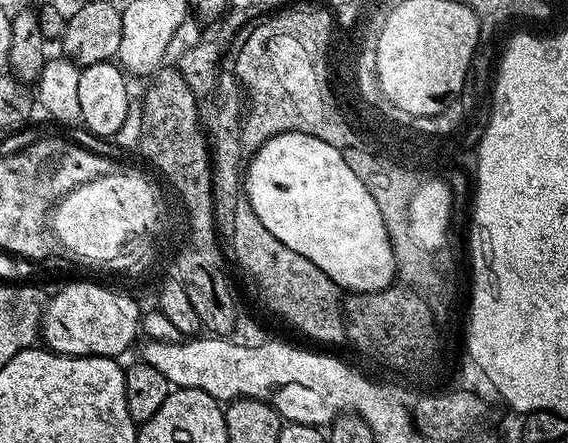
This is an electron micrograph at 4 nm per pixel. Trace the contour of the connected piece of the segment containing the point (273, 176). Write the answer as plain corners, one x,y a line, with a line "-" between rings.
282,132
276,136
271,136
264,144
260,144
254,149
251,165
245,168
245,200
251,208
253,214
260,219
261,224
273,234
279,242
289,246
289,249
295,250
297,254
307,258
309,262
313,262
315,267
319,267
324,271
331,281
338,285
340,289
347,290
351,288
361,294
368,291
367,280
387,280
393,276
393,254
394,248
390,242
389,230
382,224
379,218
379,212
376,212
375,204
371,203
371,197
367,196
367,192
362,191
361,180
351,175
349,166
345,163
345,158
341,158
341,154
337,150
333,150
333,146
328,146
324,142
320,145
320,139
316,139
304,132

